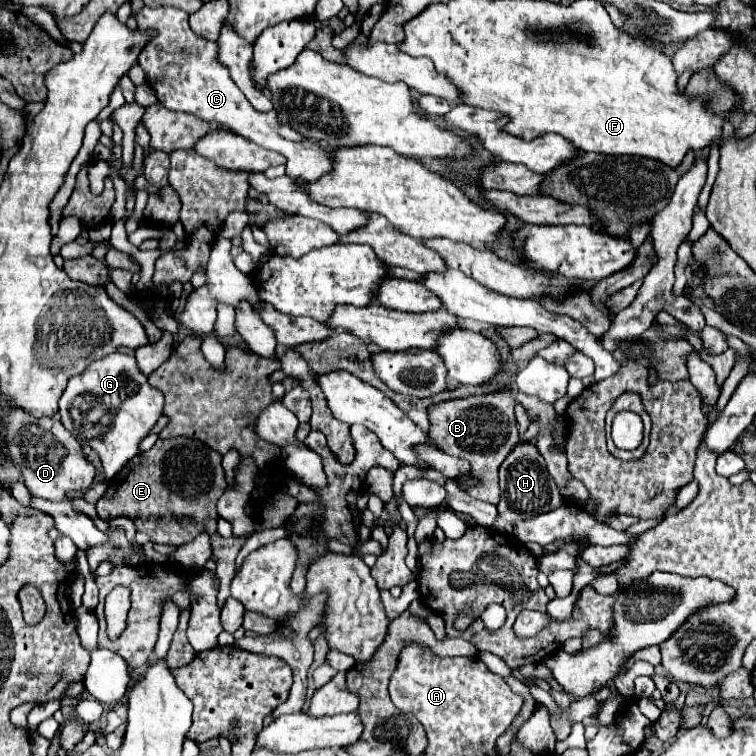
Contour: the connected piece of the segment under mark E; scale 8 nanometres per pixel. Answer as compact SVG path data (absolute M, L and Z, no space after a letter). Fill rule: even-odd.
M171 437L171 439L157 439L157 443L145 451L137 453L109 483L103 497L97 501L97 517L109 521L113 517L125 515L129 517L137 531L147 533L155 543L169 543L169 545L185 545L193 541L199 533L217 533L217 501L227 489L225 473L221 467L221 455L211 449L209 445L201 443L199 439L191 437Z

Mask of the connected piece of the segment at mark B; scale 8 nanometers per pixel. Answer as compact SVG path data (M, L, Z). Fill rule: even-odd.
M511 391L445 401L445 403L429 407L429 437L447 455L467 459L471 463L471 477L477 477L483 481L481 485L467 489L467 493L473 499L481 499L487 503L499 503L497 471L519 439L513 407L515 403L513 403Z

